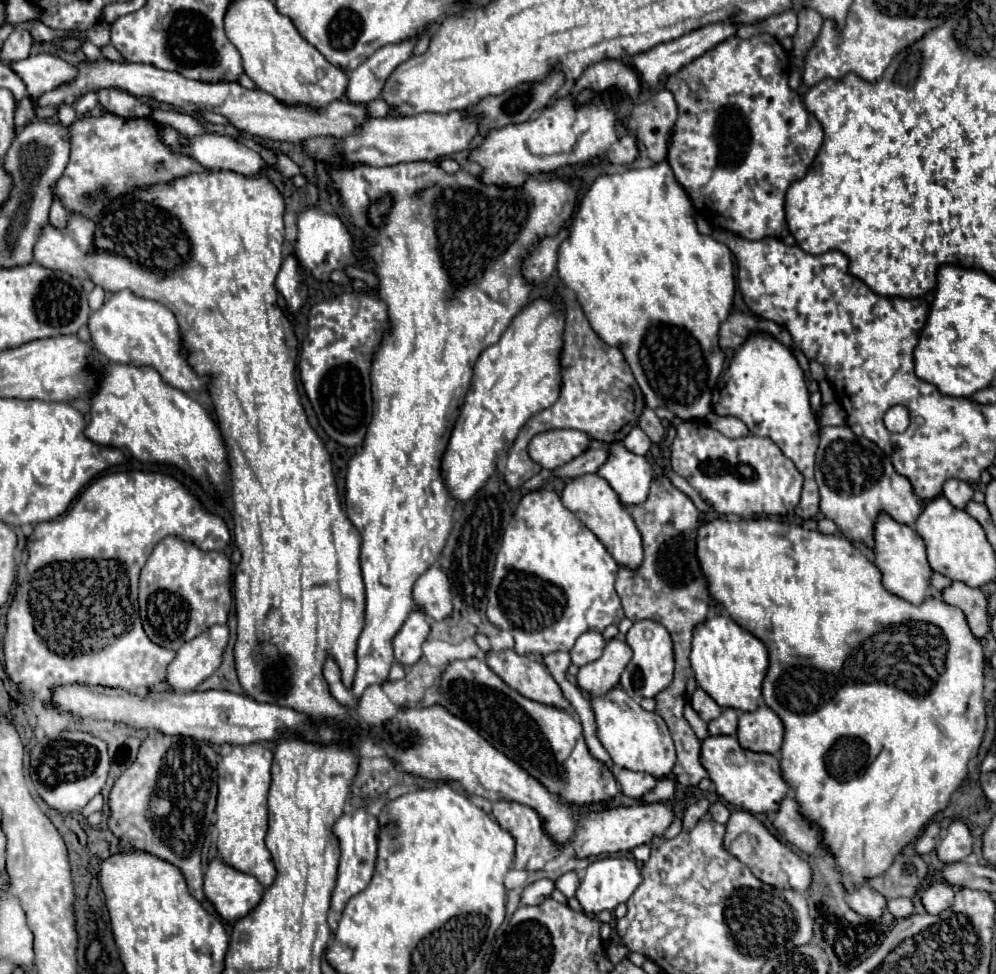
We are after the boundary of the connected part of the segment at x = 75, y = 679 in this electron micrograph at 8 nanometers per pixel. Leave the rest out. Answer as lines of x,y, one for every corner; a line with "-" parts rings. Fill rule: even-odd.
141,470
111,472
111,474
99,476
95,482
91,482
87,486
87,490
79,496
75,506
67,514
63,514
63,518
35,526
35,532
31,534
31,538
27,542
27,554
29,554
27,562
23,564
23,570
17,570
17,588
15,588
15,596
13,596
9,612
7,612
7,632
3,638
7,676
17,684
17,688
21,690
21,694
27,700
39,698
45,708
53,708
53,688
63,686
63,684
95,684
95,686
121,688
121,690
127,690
131,694
137,694
139,688
151,688
159,682
165,682
165,672
167,672
167,666
171,664
175,652
169,648
161,648
161,646
153,644
149,640
149,636
145,634
141,620
139,620
139,614
137,614
137,608
139,608
139,604
137,604
137,580
139,580
139,572
141,572
143,564
147,562
147,558
151,556
155,544
161,542
165,536
171,536
171,534
175,534
183,540
195,542
201,550
223,550
231,540
231,534
229,534
225,520
221,516
205,510
201,500
195,494
191,494
191,490
185,488
185,484
181,480
173,478
171,474
141,472

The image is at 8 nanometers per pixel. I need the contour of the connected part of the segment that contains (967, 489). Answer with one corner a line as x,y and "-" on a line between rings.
949,478
943,484
943,496
955,506
955,508
965,508
965,504
973,498
973,488
957,478

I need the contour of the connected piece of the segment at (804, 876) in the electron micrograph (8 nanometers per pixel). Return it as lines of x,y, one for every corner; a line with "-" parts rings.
735,810
725,828
725,848
739,862
743,862
761,882
773,888
791,888
797,892
805,892
811,886
813,872
809,864
801,856
797,856
789,846
781,844
753,814
749,814
747,810

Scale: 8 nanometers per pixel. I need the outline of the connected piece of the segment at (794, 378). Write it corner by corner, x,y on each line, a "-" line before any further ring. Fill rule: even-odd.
757,332
741,344
735,352
729,368
723,374
725,388
713,396
712,410
719,416
735,416
747,424
753,436
771,438
781,452
793,460
797,470
803,474
803,492
795,508
801,520
815,518
819,514
819,492
813,480
813,460
819,444
819,422
809,404
809,390
805,386
803,370
795,356
781,344
773,340
767,332

